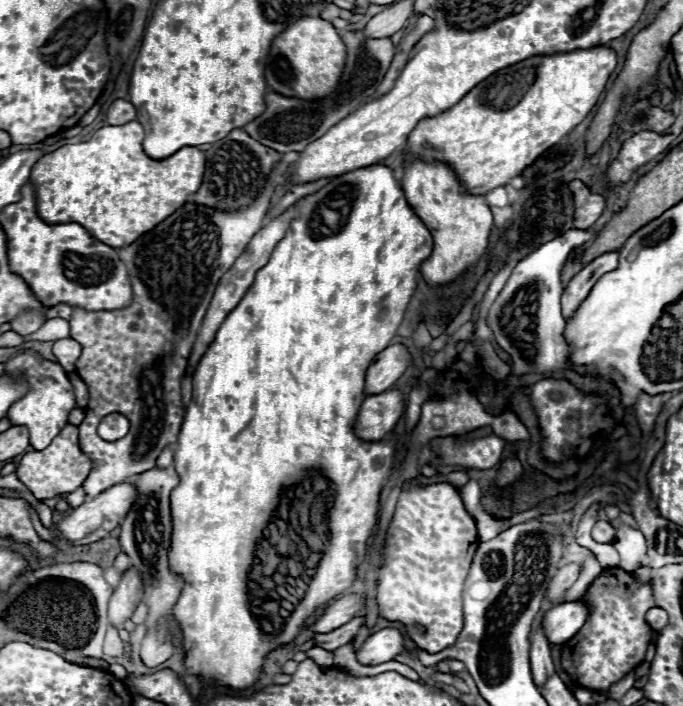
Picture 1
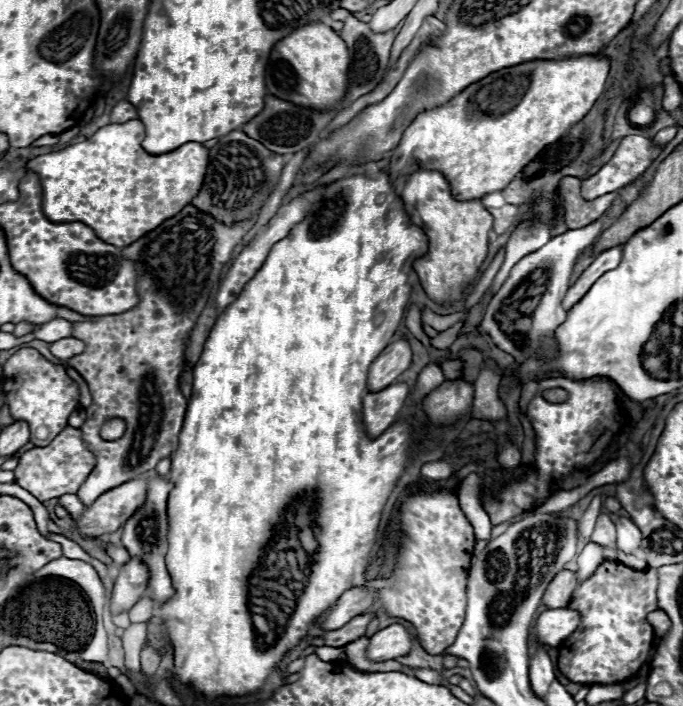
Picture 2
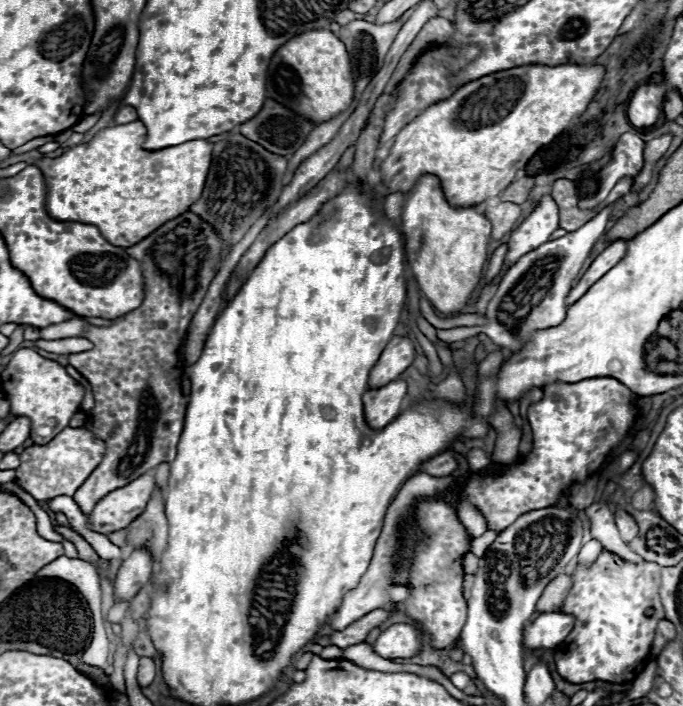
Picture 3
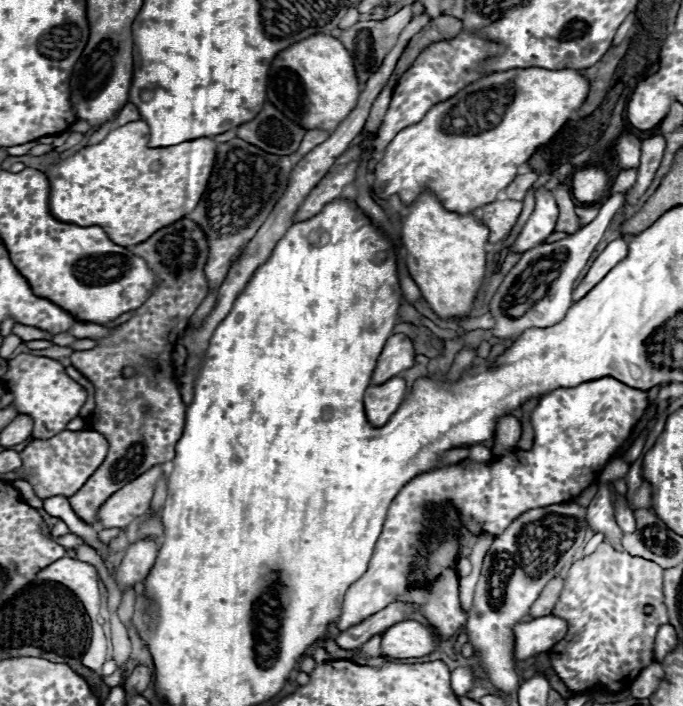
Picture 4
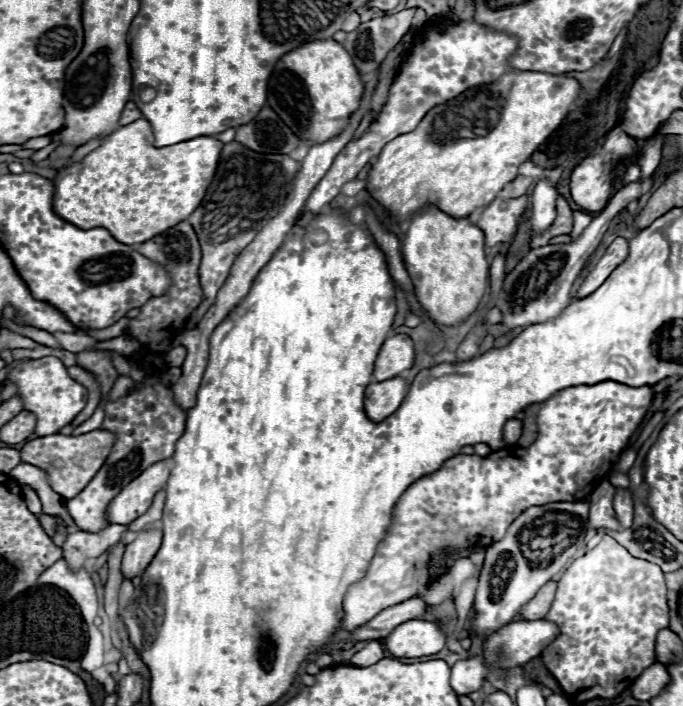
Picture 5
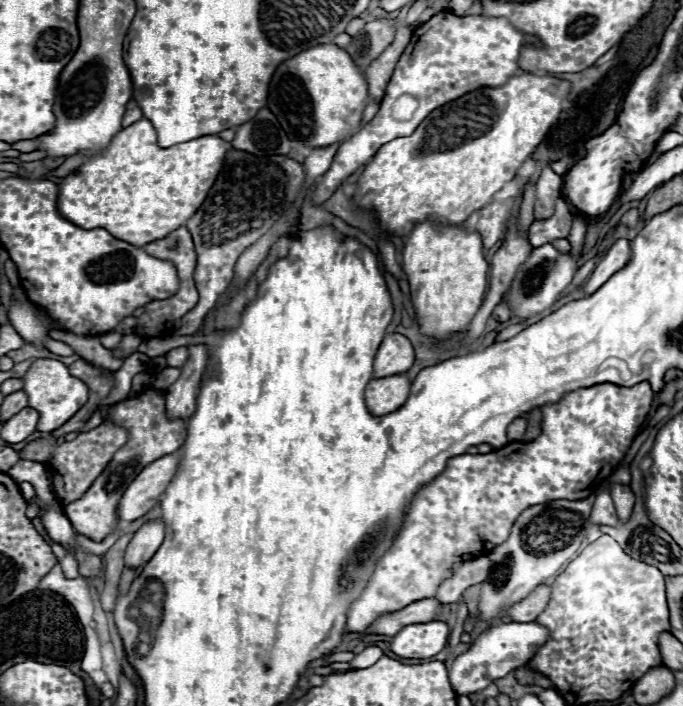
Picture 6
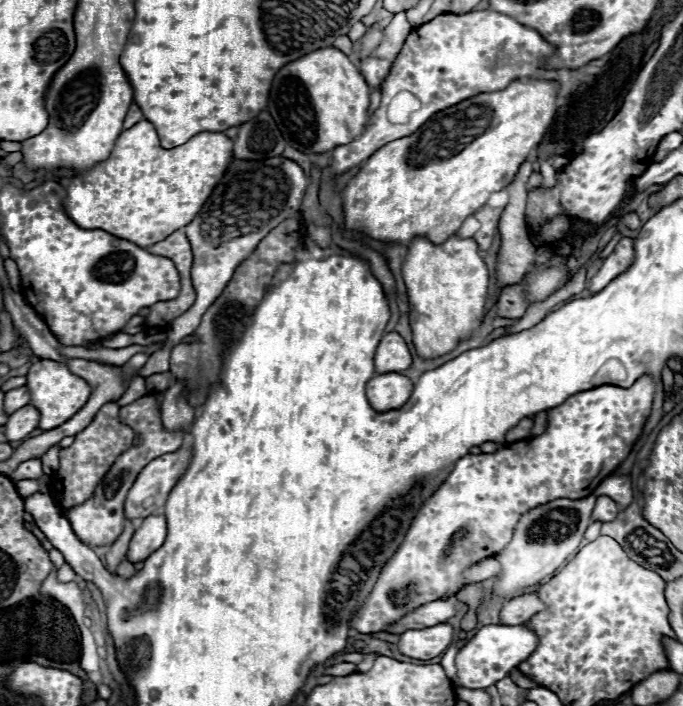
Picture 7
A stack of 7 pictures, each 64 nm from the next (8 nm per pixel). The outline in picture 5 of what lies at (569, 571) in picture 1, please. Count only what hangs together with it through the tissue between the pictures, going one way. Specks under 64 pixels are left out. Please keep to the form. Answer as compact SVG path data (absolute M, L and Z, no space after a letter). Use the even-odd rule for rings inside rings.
M548 582L546 586L542 586L542 590L538 590L538 594L530 602L526 602L526 606L522 606L522 610L520 610L522 620L544 618L554 600L554 592L556 592L556 582Z

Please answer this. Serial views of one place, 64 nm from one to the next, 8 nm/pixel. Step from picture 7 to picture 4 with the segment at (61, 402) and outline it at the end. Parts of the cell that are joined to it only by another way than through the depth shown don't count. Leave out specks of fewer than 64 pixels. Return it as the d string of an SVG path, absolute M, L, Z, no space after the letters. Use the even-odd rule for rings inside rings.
M20 354L8 362L8 372L4 374L4 384L14 392L14 406L20 414L34 418L34 438L46 440L56 436L66 428L66 424L78 416L86 402L86 390L74 382L58 360Z

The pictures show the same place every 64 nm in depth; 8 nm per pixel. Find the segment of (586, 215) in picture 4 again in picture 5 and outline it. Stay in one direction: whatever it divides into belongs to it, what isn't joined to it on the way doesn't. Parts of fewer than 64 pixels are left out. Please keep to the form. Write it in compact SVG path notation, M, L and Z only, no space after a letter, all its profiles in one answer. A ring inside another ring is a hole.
M576 210L574 212L574 228L570 232L570 238L578 238L582 234L582 230L592 222L592 214L590 212L582 212L582 210Z

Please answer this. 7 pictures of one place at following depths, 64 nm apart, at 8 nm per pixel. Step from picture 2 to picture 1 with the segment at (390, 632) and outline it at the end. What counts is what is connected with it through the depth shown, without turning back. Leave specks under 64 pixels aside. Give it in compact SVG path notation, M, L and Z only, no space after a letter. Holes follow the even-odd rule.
M384 628L380 632L374 632L364 642L356 658L364 666L376 666L394 660L394 656L402 652L404 652L404 634L398 628Z

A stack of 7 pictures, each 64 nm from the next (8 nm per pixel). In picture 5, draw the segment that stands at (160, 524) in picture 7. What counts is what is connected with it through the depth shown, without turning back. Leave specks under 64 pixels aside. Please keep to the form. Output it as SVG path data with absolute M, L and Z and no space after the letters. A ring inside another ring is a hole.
M148 528L138 532L136 540L126 546L124 560L122 560L122 574L126 578L140 576L156 556L160 544L162 544L162 530Z

